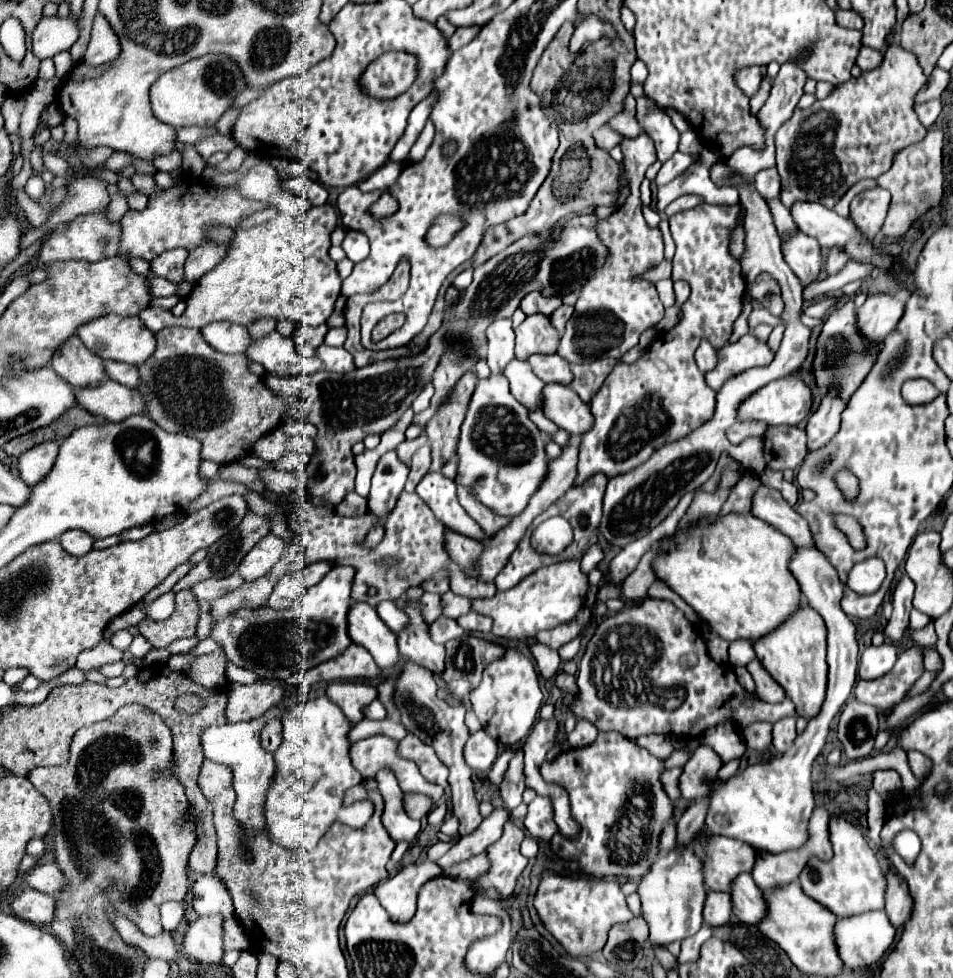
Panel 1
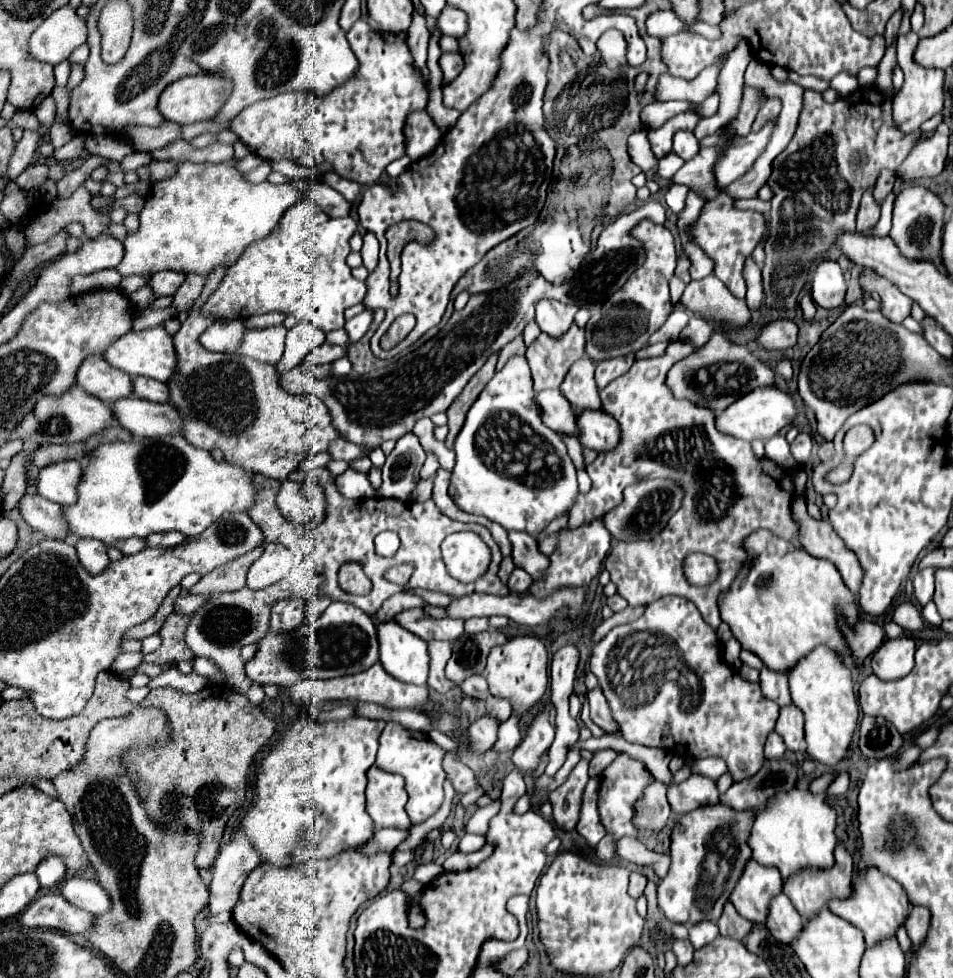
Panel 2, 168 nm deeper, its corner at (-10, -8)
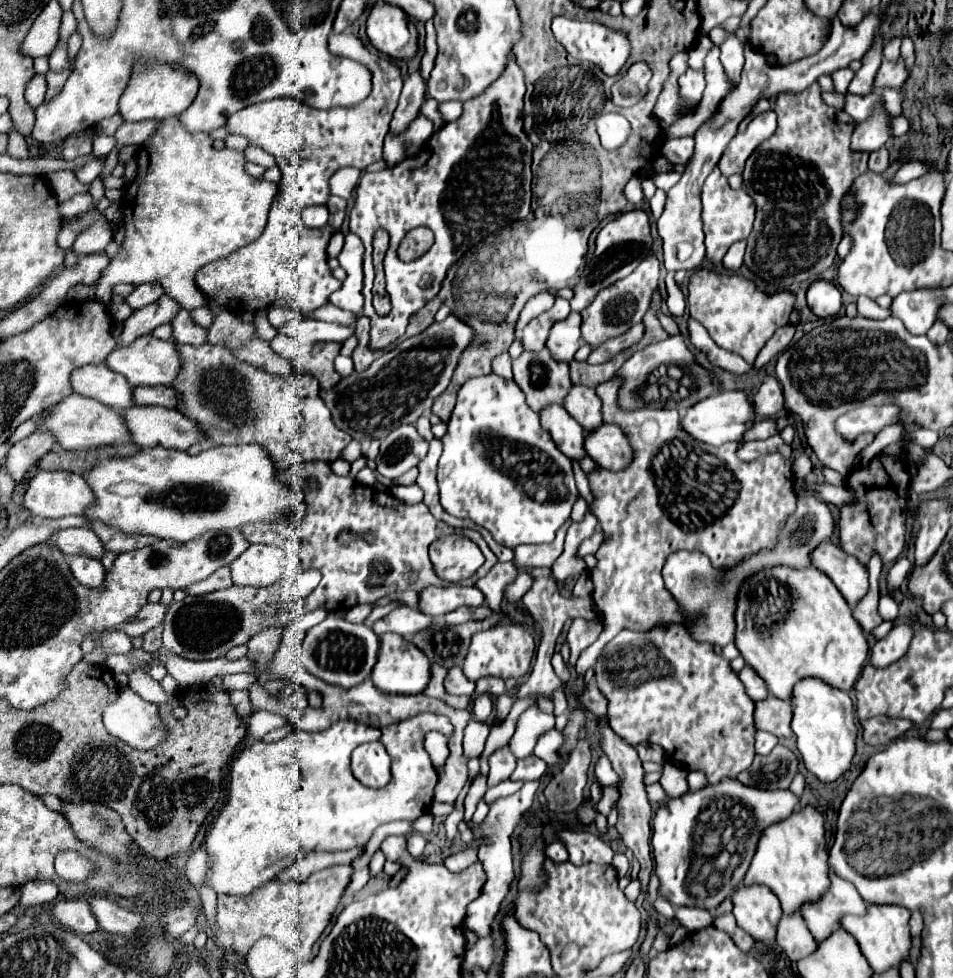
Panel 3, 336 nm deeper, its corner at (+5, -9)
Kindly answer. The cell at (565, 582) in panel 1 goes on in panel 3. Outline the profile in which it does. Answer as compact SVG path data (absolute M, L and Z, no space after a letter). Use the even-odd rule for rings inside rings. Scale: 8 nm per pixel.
M426 587L418 593L418 609L430 617L446 615L458 607L484 605L484 595L476 587Z

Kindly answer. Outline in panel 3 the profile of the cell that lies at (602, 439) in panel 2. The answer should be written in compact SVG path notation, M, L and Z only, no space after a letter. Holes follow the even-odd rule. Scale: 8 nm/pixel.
M602 425L588 433L586 451L604 469L620 471L632 463L632 445L616 425Z

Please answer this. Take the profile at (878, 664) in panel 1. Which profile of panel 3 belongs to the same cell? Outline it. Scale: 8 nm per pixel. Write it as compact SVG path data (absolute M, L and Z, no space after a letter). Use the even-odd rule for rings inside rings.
M896 625L884 639L876 641L876 645L872 647L872 665L888 667L898 661L908 651L912 635L914 631L910 625Z

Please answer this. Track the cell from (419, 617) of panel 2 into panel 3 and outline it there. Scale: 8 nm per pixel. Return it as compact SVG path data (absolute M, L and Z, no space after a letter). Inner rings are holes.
M400 605L396 609L392 609L386 617L378 619L372 629L378 633L378 635L384 635L386 631L388 633L398 633L398 635L414 635L422 629L426 629L430 625L430 617L424 615L422 611L414 611L412 607L408 605Z

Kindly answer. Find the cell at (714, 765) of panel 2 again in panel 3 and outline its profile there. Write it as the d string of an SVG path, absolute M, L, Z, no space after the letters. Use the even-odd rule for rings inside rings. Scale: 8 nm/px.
M666 763L664 765L664 771L662 771L662 777L660 777L660 785L664 787L666 795L672 799L672 797L680 797L688 791L688 783L686 783L686 775L688 775L688 769L678 765L678 763Z

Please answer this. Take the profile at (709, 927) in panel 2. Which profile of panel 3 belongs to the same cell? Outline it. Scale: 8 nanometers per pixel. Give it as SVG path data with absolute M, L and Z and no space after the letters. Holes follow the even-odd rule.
M676 907L676 919L688 931L700 931L712 923L712 913L700 907Z

